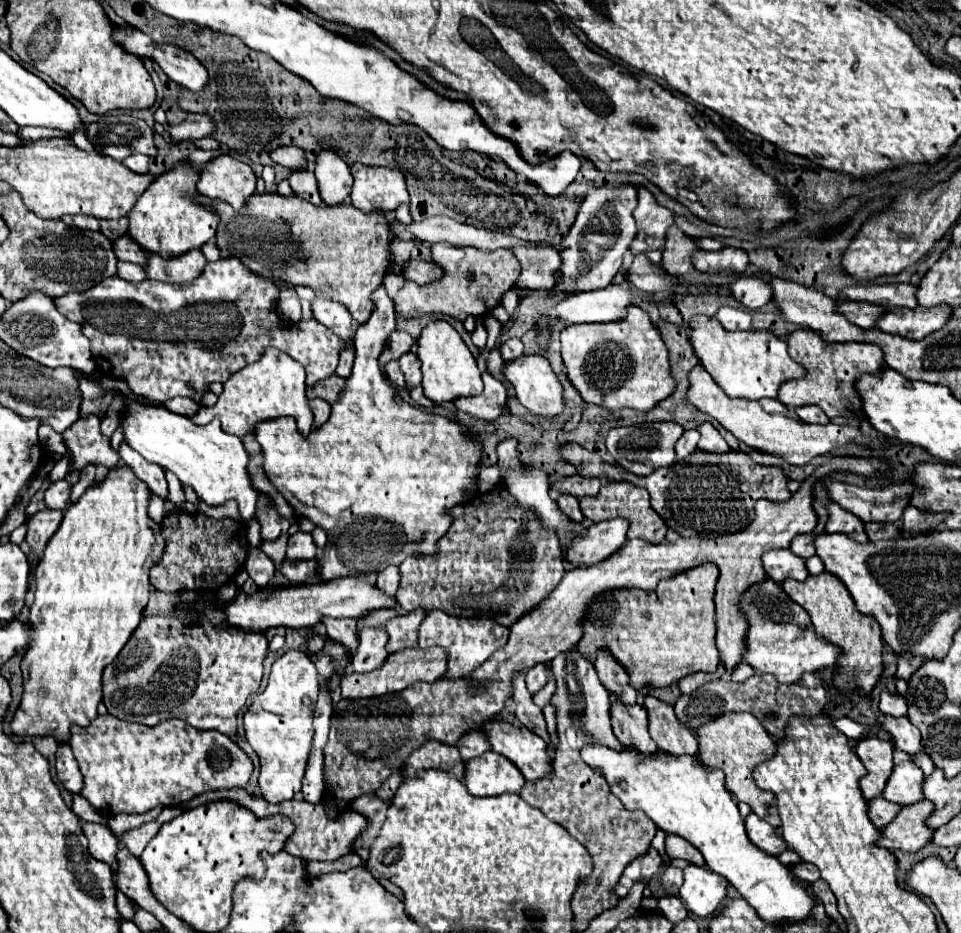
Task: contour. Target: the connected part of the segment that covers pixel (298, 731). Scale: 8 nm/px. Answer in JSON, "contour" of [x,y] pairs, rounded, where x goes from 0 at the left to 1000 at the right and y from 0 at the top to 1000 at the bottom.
{"contour":[[[299,698],[286,706],[280,734],[276,736],[274,743],[265,745],[263,753],[253,766],[255,790],[259,798],[265,803],[265,807],[270,809],[270,818],[272,818],[270,846],[274,856],[280,861],[292,861],[292,859],[305,856],[305,852],[313,848],[313,835],[317,829],[324,792],[326,792],[326,756],[330,753],[330,738],[332,738],[332,721],[324,711],[324,706],[315,698]]]}

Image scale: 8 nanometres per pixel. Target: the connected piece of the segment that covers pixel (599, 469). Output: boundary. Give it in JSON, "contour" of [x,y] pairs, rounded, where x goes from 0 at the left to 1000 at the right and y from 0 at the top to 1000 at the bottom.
{"contour":[[[598,475],[588,477],[584,490],[602,498],[602,509],[607,511],[632,509],[636,516],[657,516],[659,520],[671,522],[677,531],[677,543],[690,554],[694,565],[704,569],[709,576],[748,576],[767,571],[784,558],[784,541],[788,535],[817,537],[823,533],[817,505],[813,501],[790,498],[779,492],[775,483],[757,483],[752,486],[752,496],[742,498],[702,496],[694,503],[682,503],[675,511],[663,511],[655,505],[644,505]]]}

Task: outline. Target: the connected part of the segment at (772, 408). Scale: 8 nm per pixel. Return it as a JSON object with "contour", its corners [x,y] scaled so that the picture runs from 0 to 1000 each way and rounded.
{"contour":[[[729,391],[721,393],[715,400],[715,406],[717,406],[715,430],[719,434],[723,434],[727,441],[740,445],[742,449],[746,449],[757,462],[761,462],[775,477],[779,477],[784,481],[790,481],[790,483],[817,488],[819,494],[825,496],[825,498],[838,498],[846,490],[850,490],[854,486],[863,486],[869,479],[875,479],[883,473],[898,475],[898,477],[904,477],[904,479],[917,479],[915,473],[898,468],[892,458],[867,456],[867,453],[861,453],[861,456],[836,453],[829,447],[827,438],[815,434],[811,428],[792,428],[792,430],[761,428],[761,426],[757,426],[757,421],[746,413],[746,408],[742,408],[742,404]]]}

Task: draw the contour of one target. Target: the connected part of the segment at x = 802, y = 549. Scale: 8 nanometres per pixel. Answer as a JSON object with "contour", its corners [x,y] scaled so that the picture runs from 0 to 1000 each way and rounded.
{"contour":[[[842,571],[842,573],[829,573],[829,576],[823,580],[821,588],[823,588],[827,595],[831,595],[831,597],[844,597],[844,595],[848,595],[846,573],[844,573],[844,571]]]}

